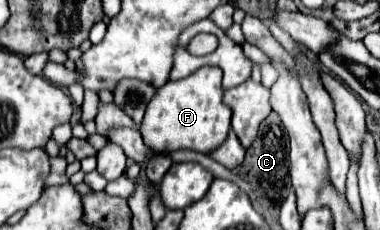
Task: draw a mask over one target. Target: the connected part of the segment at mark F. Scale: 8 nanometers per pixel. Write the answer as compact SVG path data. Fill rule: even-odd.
M200 67L198 71L194 71L192 75L188 75L184 79L168 81L166 85L162 85L156 91L156 95L152 97L152 101L148 103L146 115L144 115L142 123L138 125L138 131L144 139L144 143L148 143L150 149L154 149L154 153L176 151L176 149L212 153L214 149L218 149L226 141L226 135L230 131L230 109L222 103L220 81L222 81L222 73L220 73L218 67Z

